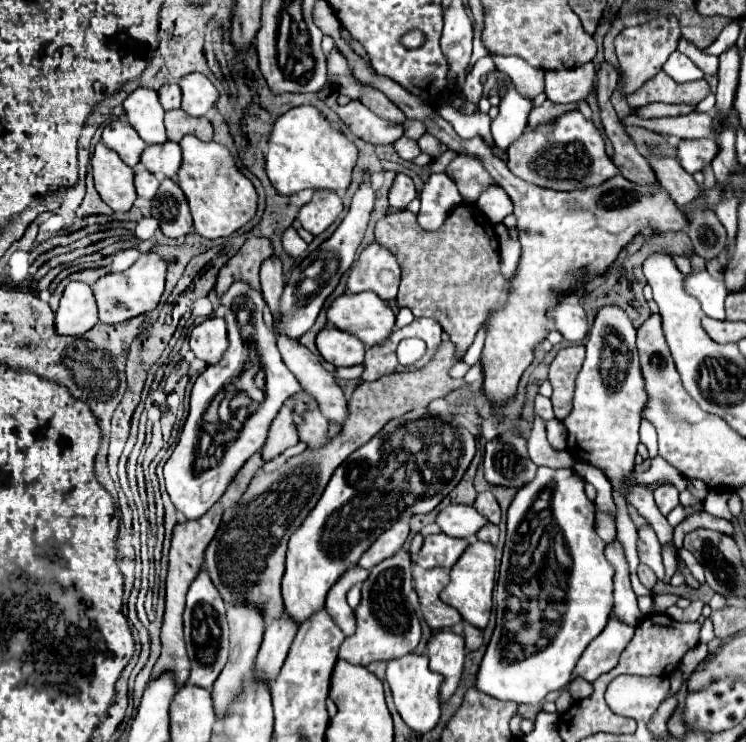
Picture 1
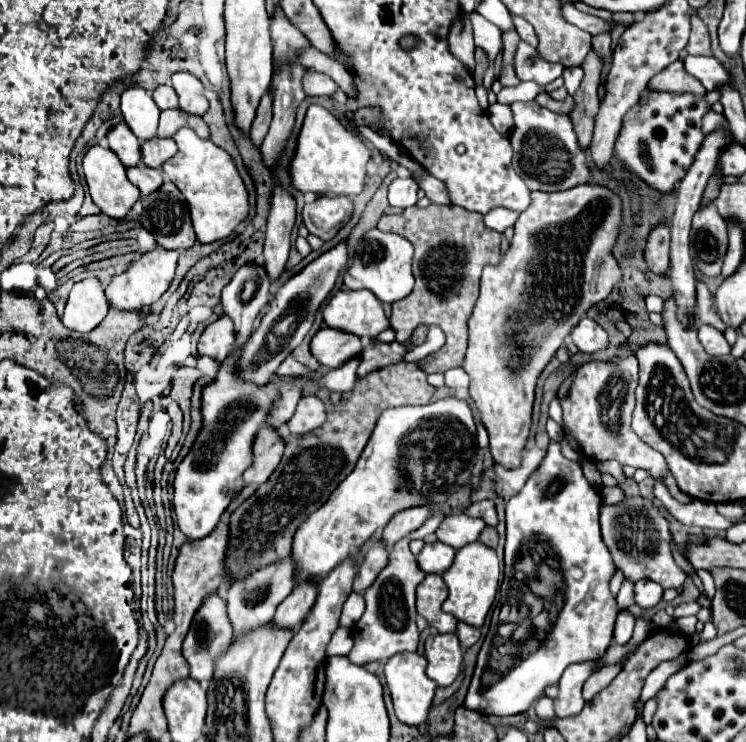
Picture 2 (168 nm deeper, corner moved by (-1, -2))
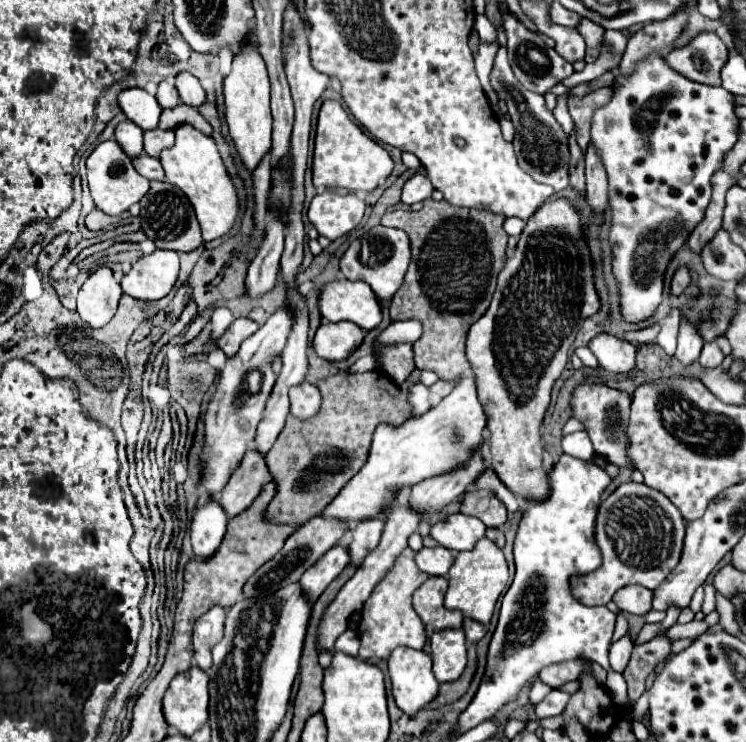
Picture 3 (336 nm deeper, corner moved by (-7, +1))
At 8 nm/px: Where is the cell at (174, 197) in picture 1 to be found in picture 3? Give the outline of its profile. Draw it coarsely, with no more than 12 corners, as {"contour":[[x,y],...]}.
{"contour":[[150,181],[140,227],[158,249],[194,251],[200,225],[176,185]]}

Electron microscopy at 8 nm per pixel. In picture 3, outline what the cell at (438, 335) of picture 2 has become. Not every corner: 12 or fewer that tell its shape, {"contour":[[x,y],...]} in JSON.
{"contour":[[412,343],[376,349],[382,371],[398,385],[414,369]]}

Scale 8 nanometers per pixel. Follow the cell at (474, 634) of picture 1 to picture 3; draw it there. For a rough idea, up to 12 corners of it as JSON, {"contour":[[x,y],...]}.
{"contour":[[464,619],[462,629],[472,643],[486,635],[486,625]]}

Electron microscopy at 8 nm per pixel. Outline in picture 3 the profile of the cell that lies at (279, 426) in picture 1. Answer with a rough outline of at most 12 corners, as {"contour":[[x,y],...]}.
{"contour":[[248,451],[218,497],[228,519],[248,509],[270,471]]}

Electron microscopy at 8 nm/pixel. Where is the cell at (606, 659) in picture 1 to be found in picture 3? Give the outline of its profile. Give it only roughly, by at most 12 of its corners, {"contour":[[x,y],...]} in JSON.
{"contour":[[550,691],[534,705],[538,719],[556,717],[564,711],[570,695]]}

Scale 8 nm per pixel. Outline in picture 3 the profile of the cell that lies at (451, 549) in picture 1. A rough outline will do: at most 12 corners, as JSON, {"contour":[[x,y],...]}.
{"contour":[[420,549],[414,557],[426,575],[446,575],[454,553]]}

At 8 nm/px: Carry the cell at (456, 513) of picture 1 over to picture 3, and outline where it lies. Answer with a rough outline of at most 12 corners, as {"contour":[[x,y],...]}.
{"contour":[[462,513],[438,521],[430,537],[450,551],[470,551],[486,527]]}

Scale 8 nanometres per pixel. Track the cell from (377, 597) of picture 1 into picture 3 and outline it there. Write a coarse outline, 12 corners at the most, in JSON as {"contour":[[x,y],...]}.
{"contour":[[406,547],[358,625],[360,659],[422,649],[412,593],[428,579]]}

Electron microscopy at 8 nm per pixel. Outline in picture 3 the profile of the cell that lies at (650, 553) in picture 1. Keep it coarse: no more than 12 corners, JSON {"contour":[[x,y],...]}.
{"contour":[[644,483],[600,503],[596,573],[572,577],[582,605],[656,589],[680,561],[686,521]]}

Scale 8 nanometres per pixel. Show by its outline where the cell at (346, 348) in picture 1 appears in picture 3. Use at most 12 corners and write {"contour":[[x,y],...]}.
{"contour":[[324,321],[314,351],[326,361],[344,361],[364,339],[350,321]]}

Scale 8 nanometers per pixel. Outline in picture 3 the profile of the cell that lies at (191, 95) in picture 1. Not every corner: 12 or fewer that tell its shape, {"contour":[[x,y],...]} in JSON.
{"contour":[[190,73],[176,75],[180,101],[200,107],[206,93]]}

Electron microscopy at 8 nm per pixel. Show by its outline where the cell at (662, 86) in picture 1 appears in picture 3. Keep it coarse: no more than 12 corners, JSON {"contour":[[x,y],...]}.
{"contour":[[716,33],[672,49],[668,65],[684,77],[720,85],[728,49]]}

